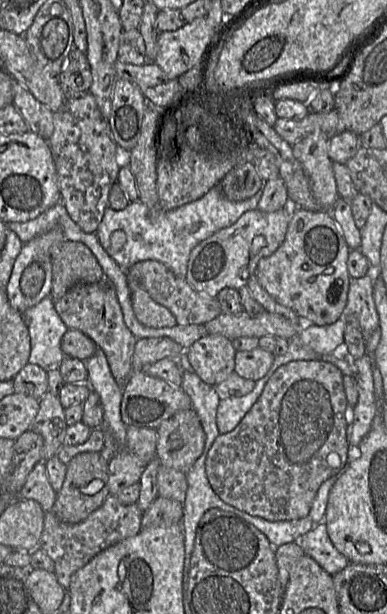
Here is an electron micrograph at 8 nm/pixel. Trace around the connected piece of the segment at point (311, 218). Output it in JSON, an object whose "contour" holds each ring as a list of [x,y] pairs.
{"contour":[[[291,208],[291,219],[283,243],[270,256],[262,258],[255,271],[262,287],[281,305],[293,310],[305,324],[319,326],[337,321],[346,307],[351,276],[348,271],[349,248],[331,211]]]}

